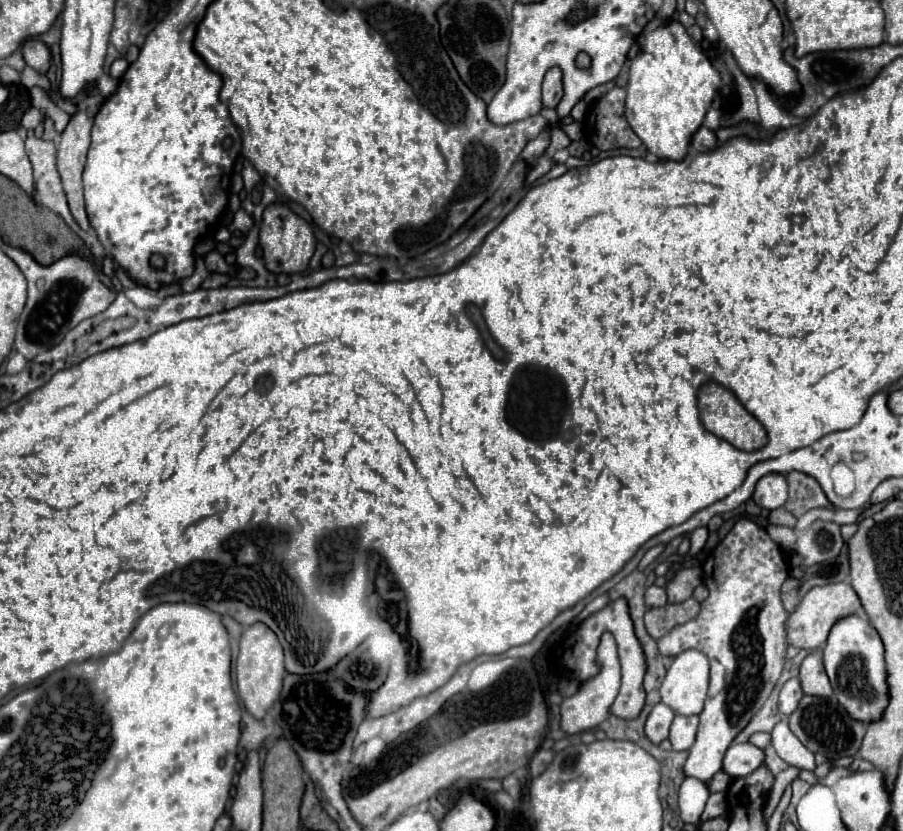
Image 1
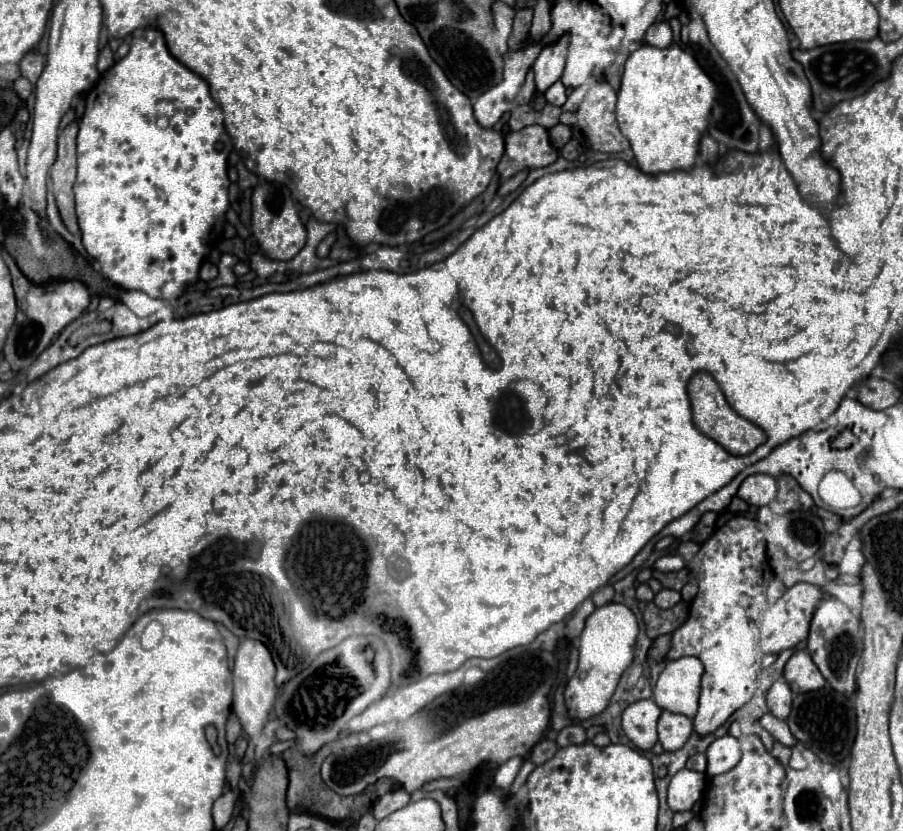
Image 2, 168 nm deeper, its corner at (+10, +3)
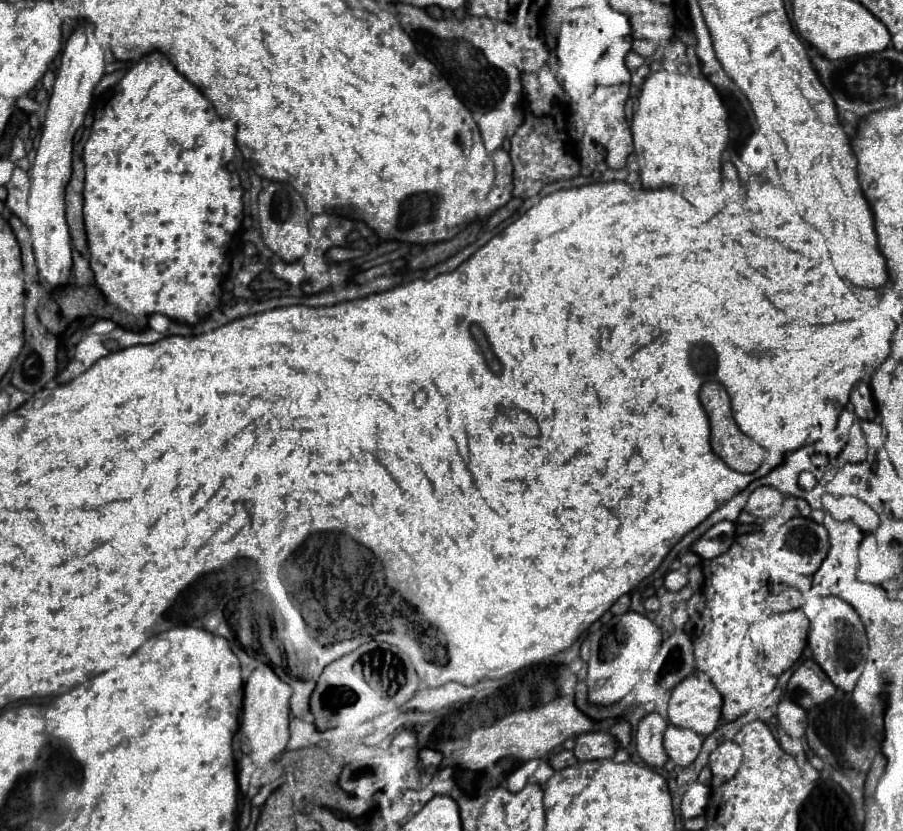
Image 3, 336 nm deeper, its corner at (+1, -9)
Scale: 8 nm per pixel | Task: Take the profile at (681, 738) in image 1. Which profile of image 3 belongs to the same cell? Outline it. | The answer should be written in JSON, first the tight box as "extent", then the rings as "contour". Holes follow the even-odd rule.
{"extent":[663,723,703,765],"contour":[[[669,723],[667,731],[665,731],[663,745],[665,745],[667,755],[677,765],[691,765],[699,755],[699,749],[703,745],[703,737],[691,729],[683,729],[683,727]]]}

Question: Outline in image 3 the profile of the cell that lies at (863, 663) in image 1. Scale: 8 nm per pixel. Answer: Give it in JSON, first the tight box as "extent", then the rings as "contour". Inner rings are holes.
{"extent":[809,597,869,693],"contour":[[[827,597],[821,613],[811,621],[809,649],[813,653],[813,659],[827,673],[827,677],[833,681],[833,685],[845,693],[851,693],[857,685],[857,679],[863,673],[865,651],[869,649],[865,625],[863,625],[859,613],[843,599]]]}

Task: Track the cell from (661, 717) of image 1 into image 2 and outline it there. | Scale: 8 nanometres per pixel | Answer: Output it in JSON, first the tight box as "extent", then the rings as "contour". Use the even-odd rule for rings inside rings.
{"extent":[622,699,662,751],"contour":[[[652,699],[636,701],[622,713],[622,729],[638,749],[648,751],[658,741],[656,721],[660,713],[662,709]]]}

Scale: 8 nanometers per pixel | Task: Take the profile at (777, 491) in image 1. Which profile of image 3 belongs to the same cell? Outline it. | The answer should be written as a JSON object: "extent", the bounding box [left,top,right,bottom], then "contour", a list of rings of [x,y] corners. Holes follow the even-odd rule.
{"extent":[745,485,785,517],"contour":[[[763,485],[763,487],[757,487],[751,495],[749,495],[749,501],[745,505],[745,511],[753,513],[755,517],[773,517],[781,505],[783,505],[783,499],[785,495],[769,485]]]}

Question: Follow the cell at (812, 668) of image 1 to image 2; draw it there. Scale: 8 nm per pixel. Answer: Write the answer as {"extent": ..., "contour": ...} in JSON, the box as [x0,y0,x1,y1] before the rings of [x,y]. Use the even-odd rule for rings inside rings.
{"extent":[784,651,826,693],"contour":[[[796,651],[788,659],[788,663],[784,667],[784,677],[794,693],[816,691],[816,689],[824,687],[824,683],[826,683],[822,673],[816,669],[812,657],[808,655],[808,651]]]}

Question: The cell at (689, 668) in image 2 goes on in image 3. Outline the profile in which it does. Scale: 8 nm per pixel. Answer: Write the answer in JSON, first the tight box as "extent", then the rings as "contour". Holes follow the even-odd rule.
{"extent":[667,675,721,735],"contour":[[[689,675],[671,689],[667,719],[677,727],[709,735],[721,721],[721,705],[721,695],[711,681]]]}

